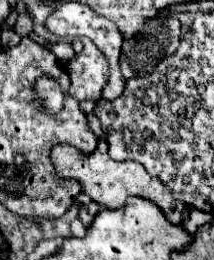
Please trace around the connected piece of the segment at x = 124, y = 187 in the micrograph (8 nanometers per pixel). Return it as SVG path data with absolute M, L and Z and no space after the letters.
M98 141L98 147L92 155L84 155L72 145L56 145L52 149L52 163L54 163L58 175L72 177L72 179L80 181L84 187L84 193L90 195L92 201L96 201L98 205L104 205L108 209L122 209L126 205L128 197L142 197L142 199L148 199L154 205L158 205L162 209L164 217L174 225L180 225L190 215L190 207L186 203L178 201L174 197L174 193L168 187L164 187L164 183L158 177L148 175L148 171L140 163L136 163L136 161L122 161L122 163L114 161L108 155L108 143L106 141Z

